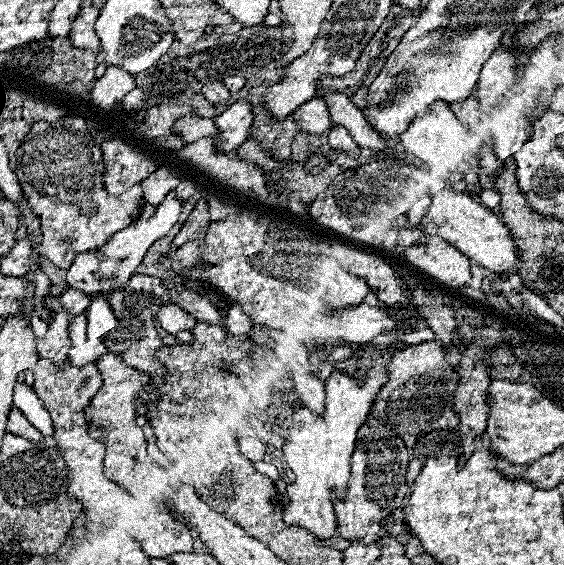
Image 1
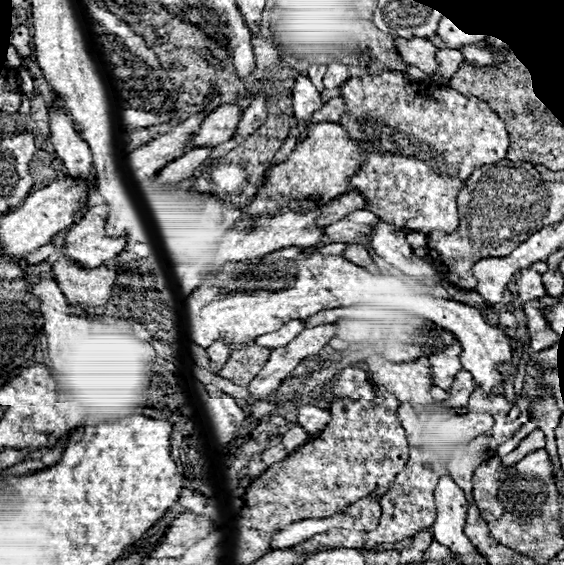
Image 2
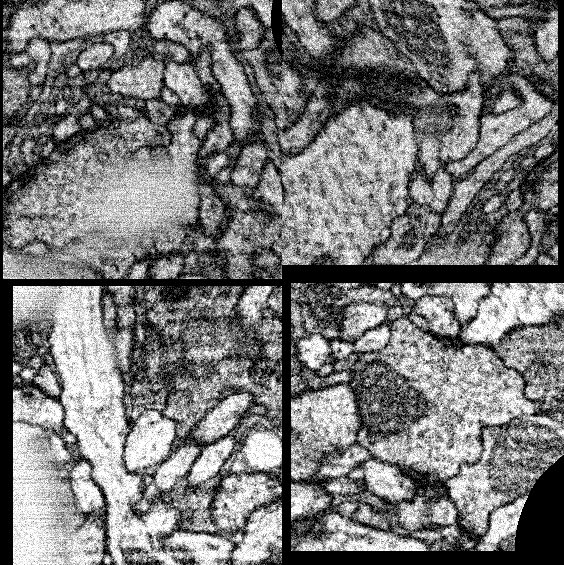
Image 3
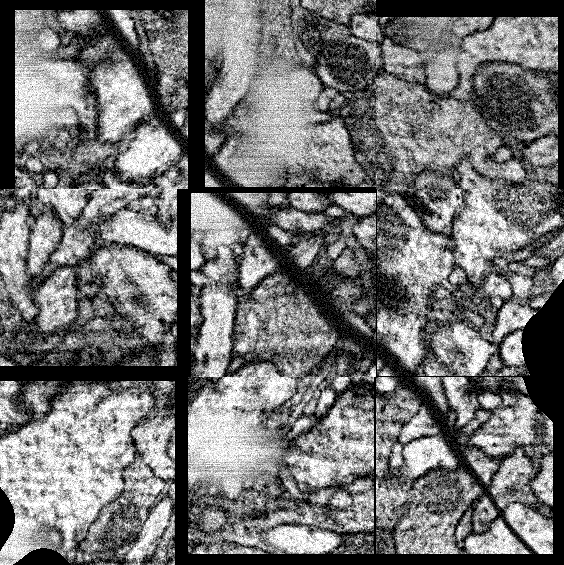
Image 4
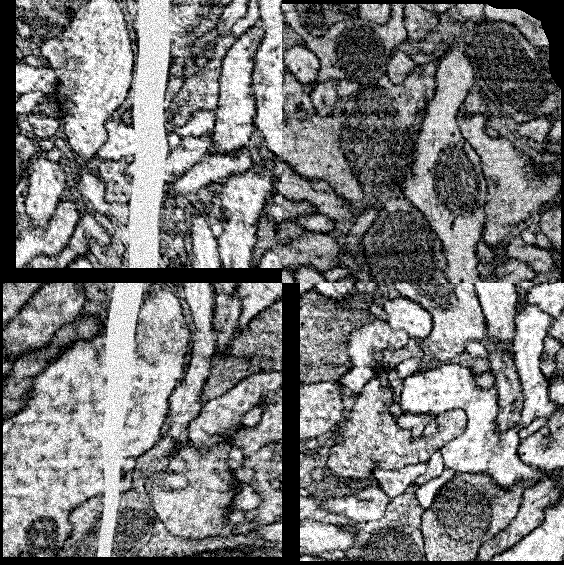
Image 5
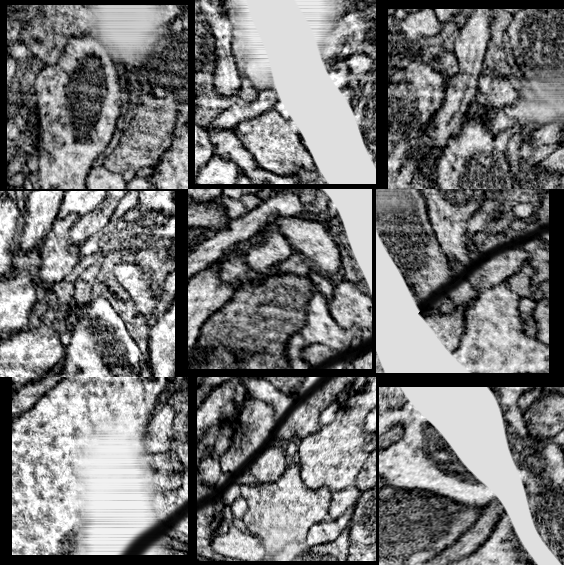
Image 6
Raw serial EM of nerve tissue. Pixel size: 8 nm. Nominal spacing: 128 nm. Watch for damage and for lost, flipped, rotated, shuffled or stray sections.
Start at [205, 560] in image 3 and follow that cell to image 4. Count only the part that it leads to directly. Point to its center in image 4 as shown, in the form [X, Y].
[146, 231]

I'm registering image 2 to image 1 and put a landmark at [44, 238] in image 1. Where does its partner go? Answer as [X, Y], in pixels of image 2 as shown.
[517, 276]

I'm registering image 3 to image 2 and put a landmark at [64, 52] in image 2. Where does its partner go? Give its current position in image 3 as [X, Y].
[77, 371]

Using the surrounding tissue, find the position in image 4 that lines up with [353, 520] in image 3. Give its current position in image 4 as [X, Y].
[346, 259]

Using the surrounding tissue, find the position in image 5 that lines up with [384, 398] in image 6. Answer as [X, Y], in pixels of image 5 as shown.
[450, 393]

